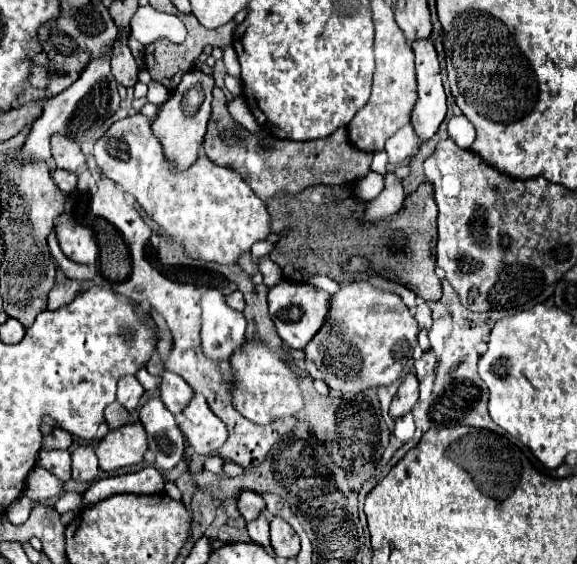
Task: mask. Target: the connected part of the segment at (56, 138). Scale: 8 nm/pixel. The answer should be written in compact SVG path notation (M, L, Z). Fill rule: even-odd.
M52 135L52 159L56 167L66 171L76 171L86 161L80 145L64 135Z

